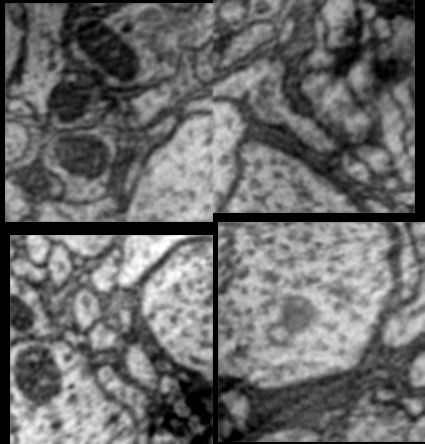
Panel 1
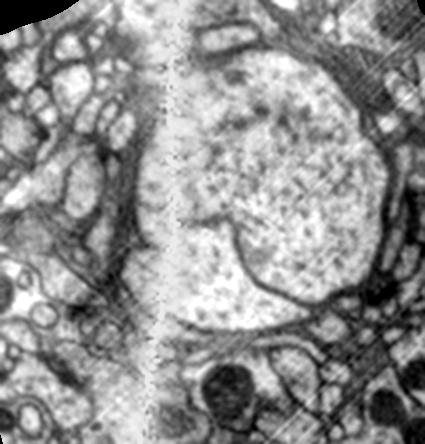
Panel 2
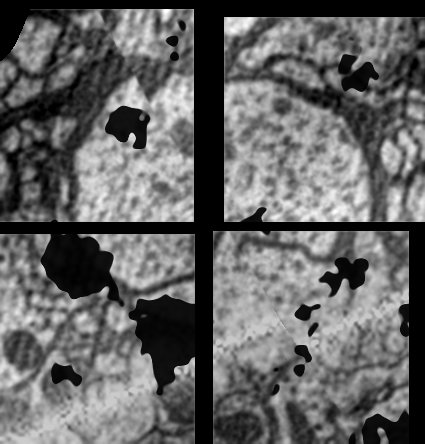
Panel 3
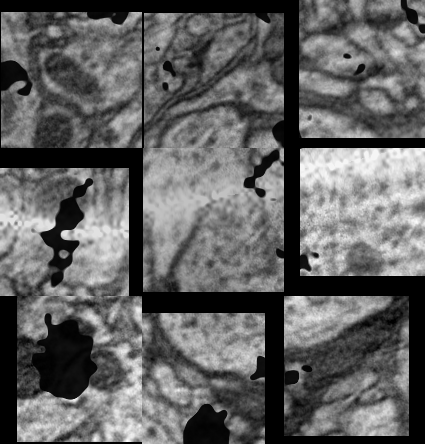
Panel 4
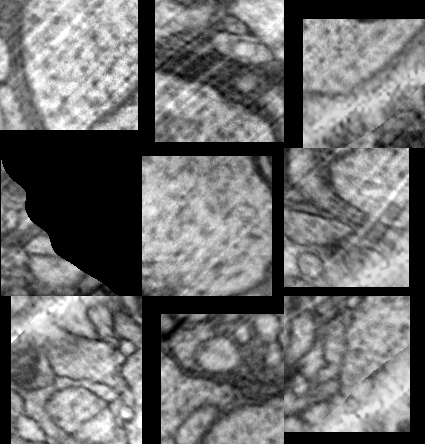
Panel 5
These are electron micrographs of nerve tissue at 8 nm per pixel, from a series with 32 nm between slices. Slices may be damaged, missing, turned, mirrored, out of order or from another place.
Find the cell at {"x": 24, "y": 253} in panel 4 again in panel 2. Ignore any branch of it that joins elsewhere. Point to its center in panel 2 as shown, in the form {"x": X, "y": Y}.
{"x": 301, "y": 433}

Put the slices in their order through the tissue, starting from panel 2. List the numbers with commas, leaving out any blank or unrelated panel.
2, 5, 3, 4, 1

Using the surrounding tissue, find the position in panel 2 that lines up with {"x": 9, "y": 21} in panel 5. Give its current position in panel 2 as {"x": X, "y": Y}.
{"x": 152, "y": 106}

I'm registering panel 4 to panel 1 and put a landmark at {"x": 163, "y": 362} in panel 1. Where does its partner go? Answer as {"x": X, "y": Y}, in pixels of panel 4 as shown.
{"x": 189, "y": 372}

